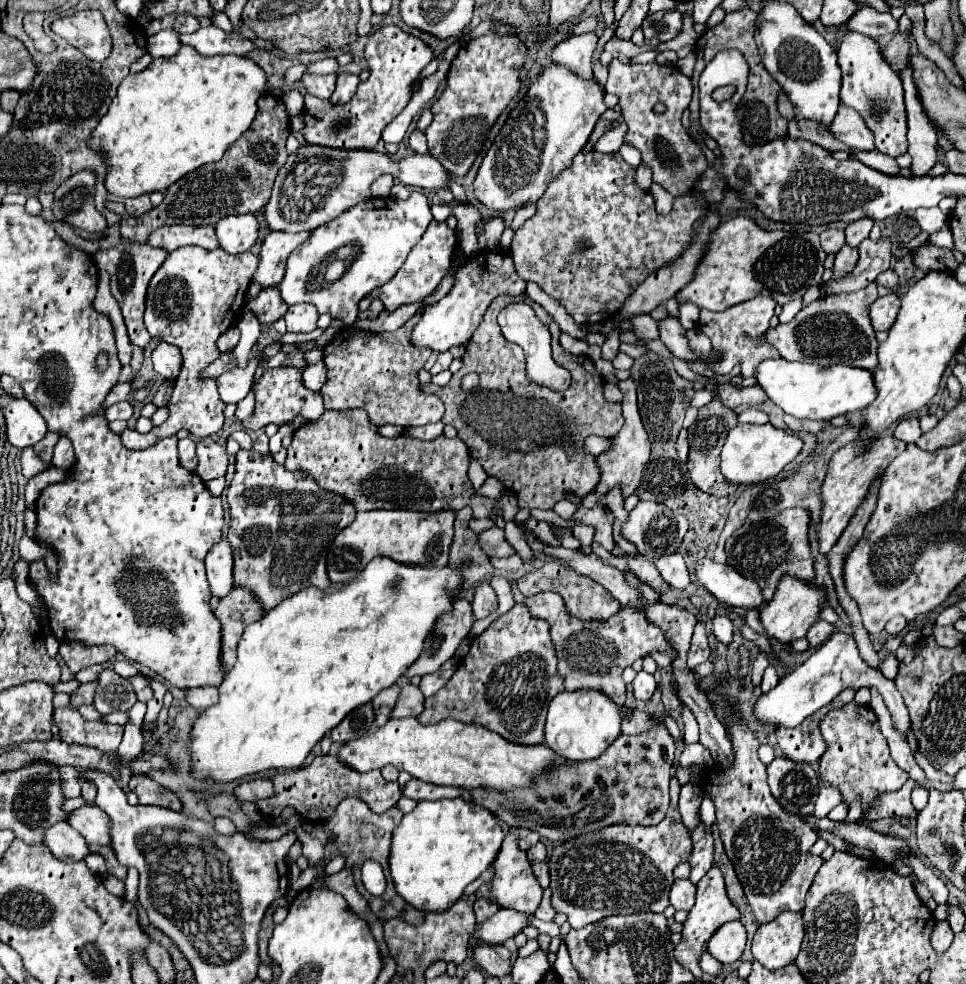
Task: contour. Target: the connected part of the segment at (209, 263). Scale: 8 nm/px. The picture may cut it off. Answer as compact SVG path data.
M184 246L170 252L162 268L158 268L154 280L150 280L150 290L146 294L144 324L152 338L156 336L158 340L166 340L180 348L182 370L176 378L174 392L168 402L168 420L160 426L154 426L148 434L126 428L120 434L126 448L144 450L182 428L190 430L198 438L206 438L222 430L226 404L220 400L216 382L200 380L198 376L208 362L214 362L220 356L216 340L232 326L234 304L236 318L242 314L242 302L248 292L248 284L252 282L254 268L258 268L258 256L252 252L228 254L222 252L222 248L208 252L198 246Z

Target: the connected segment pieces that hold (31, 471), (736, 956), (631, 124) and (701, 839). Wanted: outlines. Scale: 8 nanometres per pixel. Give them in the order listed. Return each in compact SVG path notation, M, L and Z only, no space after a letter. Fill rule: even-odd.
M22 448L22 454L20 454L20 464L22 464L22 472L26 478L46 470L46 464L42 460L38 460L36 452L32 448Z
M734 920L722 928L708 940L710 954L722 964L734 964L742 958L742 950L746 944L746 928L740 920Z
M614 58L608 66L606 92L618 96L618 106L622 110L628 132L624 144L634 146L642 154L642 164L652 170L652 180L660 184L674 196L686 196L694 190L694 184L706 172L706 156L702 148L688 136L682 126L682 114L692 98L692 82L676 66L652 64L624 64ZM670 96L670 100L666 100ZM664 104L666 112L656 114L654 106Z
M698 820L698 824L692 830L692 842L694 842L694 850L692 850L692 856L688 858L688 862L692 866L690 880L694 884L698 884L698 880L714 864L714 838L712 838L712 832L706 830L702 820Z

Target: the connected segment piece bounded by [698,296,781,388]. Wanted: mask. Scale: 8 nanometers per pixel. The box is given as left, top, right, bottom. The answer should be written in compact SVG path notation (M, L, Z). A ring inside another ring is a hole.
M756 296L750 302L738 304L728 308L726 312L708 312L708 310L700 310L700 320L698 320L698 328L712 340L712 348L714 352L718 352L718 360L708 364L708 370L712 370L714 374L730 374L730 370L740 364L742 366L742 376L744 379L738 386L746 388L756 385L757 381L754 377L754 368L758 368L758 364L762 360L781 358L777 350L772 346L756 346L756 338L760 334L764 334L770 326L770 318L774 314L774 306L776 302L772 298L766 296ZM744 334L748 334L748 338L744 340Z

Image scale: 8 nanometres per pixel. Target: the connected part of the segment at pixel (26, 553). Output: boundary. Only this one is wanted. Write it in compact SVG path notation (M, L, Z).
M24 530L24 536L20 538L18 548L20 548L20 558L26 560L26 562L34 562L34 560L42 560L42 558L44 558L48 568L56 566L56 556L54 556L54 552L52 552L48 546L44 546L44 544L40 544L40 542L36 542L36 540L32 540L32 538L28 538L26 530Z

